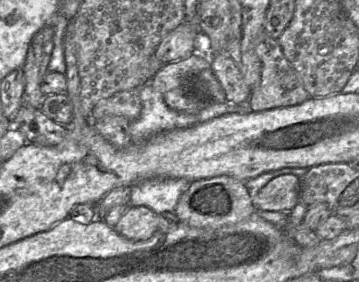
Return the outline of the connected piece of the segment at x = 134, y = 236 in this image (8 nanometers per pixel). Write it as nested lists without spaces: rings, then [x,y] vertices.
[[[130,206],[114,228],[128,240],[145,241],[158,230],[158,216],[146,206]]]

